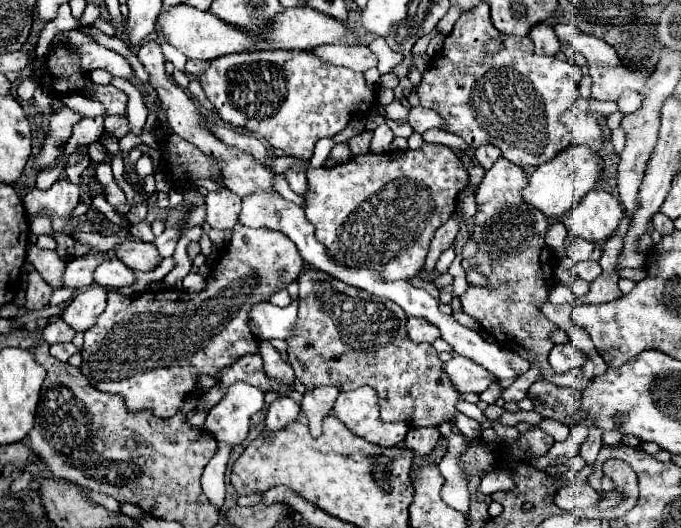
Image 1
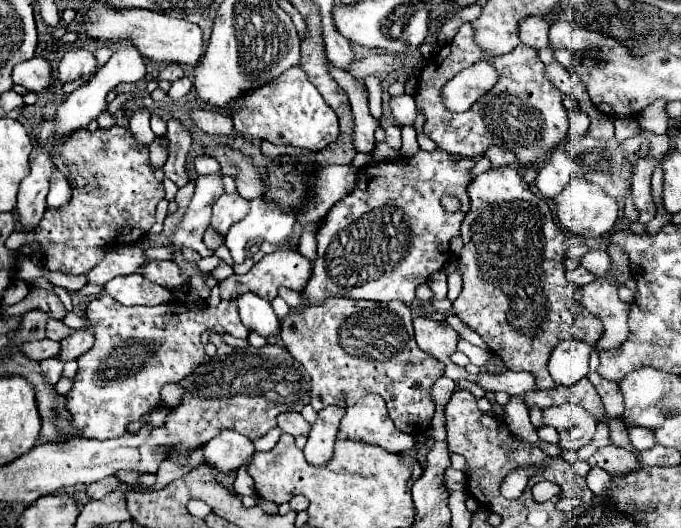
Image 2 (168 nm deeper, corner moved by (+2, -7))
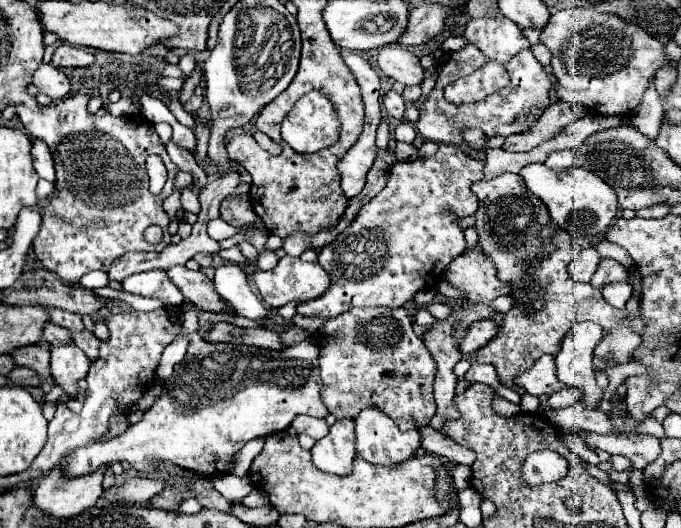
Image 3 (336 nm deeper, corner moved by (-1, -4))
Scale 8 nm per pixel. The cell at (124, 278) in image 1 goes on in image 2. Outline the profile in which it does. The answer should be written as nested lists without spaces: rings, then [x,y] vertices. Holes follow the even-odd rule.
[[[142,274],[114,278],[104,288],[106,294],[110,294],[124,306],[136,306],[136,304],[156,306],[156,304],[168,304],[172,300],[172,292],[168,292],[156,282],[148,282]]]

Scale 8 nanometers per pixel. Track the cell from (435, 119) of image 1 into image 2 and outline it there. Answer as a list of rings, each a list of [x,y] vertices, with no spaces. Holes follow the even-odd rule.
[[[402,94],[402,96],[392,96],[390,98],[390,110],[392,116],[396,118],[396,122],[400,126],[412,126],[414,118],[416,118],[416,104],[414,98],[410,94]]]

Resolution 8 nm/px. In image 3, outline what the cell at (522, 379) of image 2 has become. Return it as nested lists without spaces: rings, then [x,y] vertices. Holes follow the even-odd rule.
[[[543,355],[539,357],[533,367],[525,373],[519,373],[513,379],[515,385],[525,387],[529,395],[551,395],[555,391],[559,391],[563,387],[563,383],[559,383],[559,379],[555,377],[555,361],[553,355]]]

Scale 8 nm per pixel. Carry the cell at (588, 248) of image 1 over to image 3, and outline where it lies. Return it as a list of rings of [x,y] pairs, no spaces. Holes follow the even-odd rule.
[[[601,259],[595,275],[591,277],[591,285],[601,287],[613,281],[627,281],[627,279],[629,279],[629,273],[621,263],[617,263],[615,259]]]

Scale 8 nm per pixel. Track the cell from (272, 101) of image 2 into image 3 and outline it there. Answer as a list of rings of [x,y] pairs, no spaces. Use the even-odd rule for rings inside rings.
[[[309,91],[295,103],[289,115],[285,115],[281,123],[281,137],[287,145],[291,145],[299,153],[315,153],[337,143],[339,129],[341,129],[341,123],[339,123],[335,105],[321,91]]]

